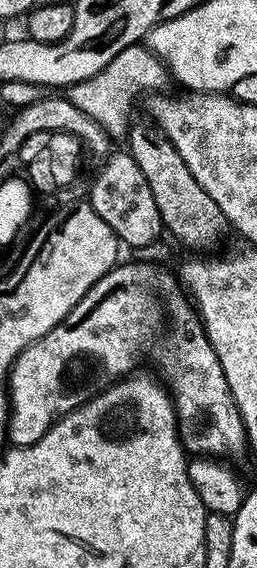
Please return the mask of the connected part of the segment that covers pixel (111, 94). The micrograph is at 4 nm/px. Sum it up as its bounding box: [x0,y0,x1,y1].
[66,45,171,141]

